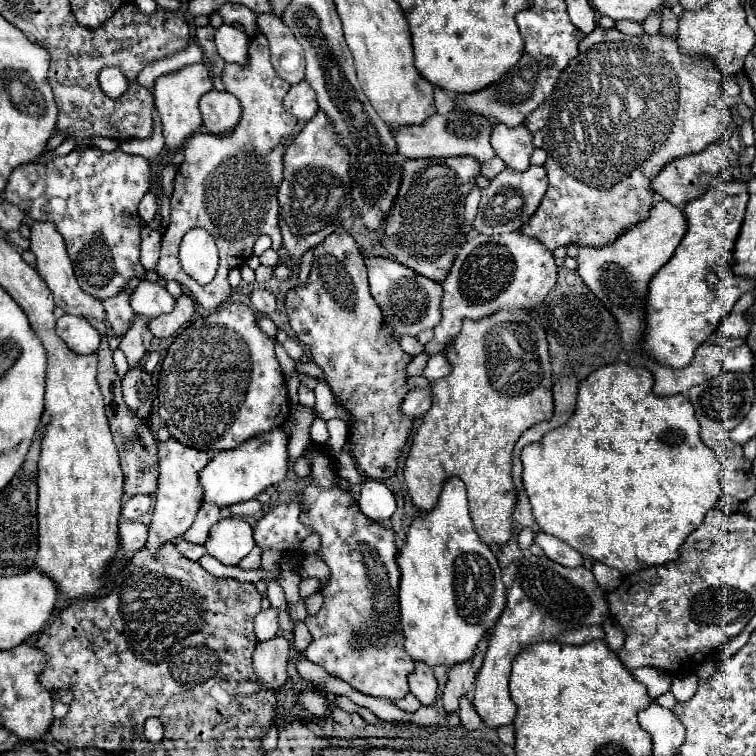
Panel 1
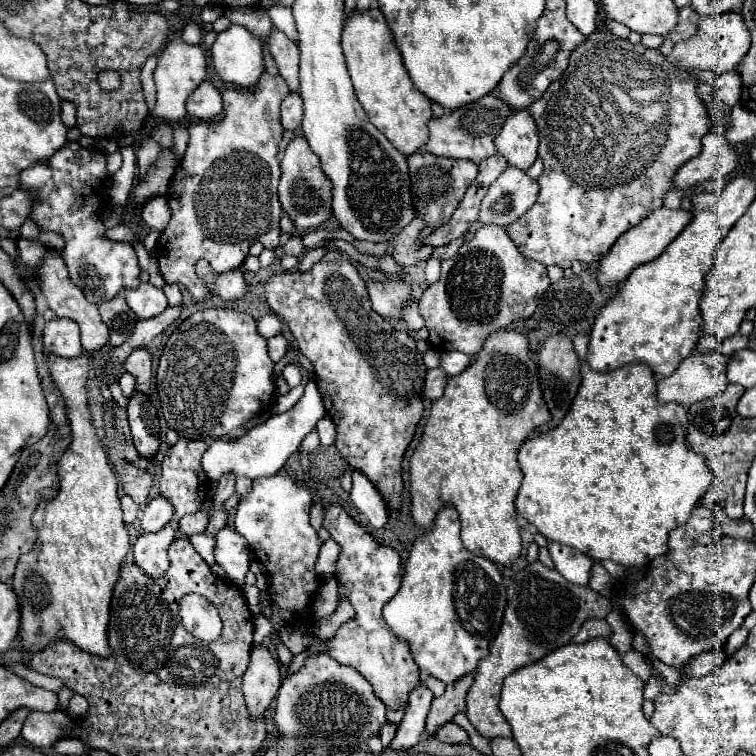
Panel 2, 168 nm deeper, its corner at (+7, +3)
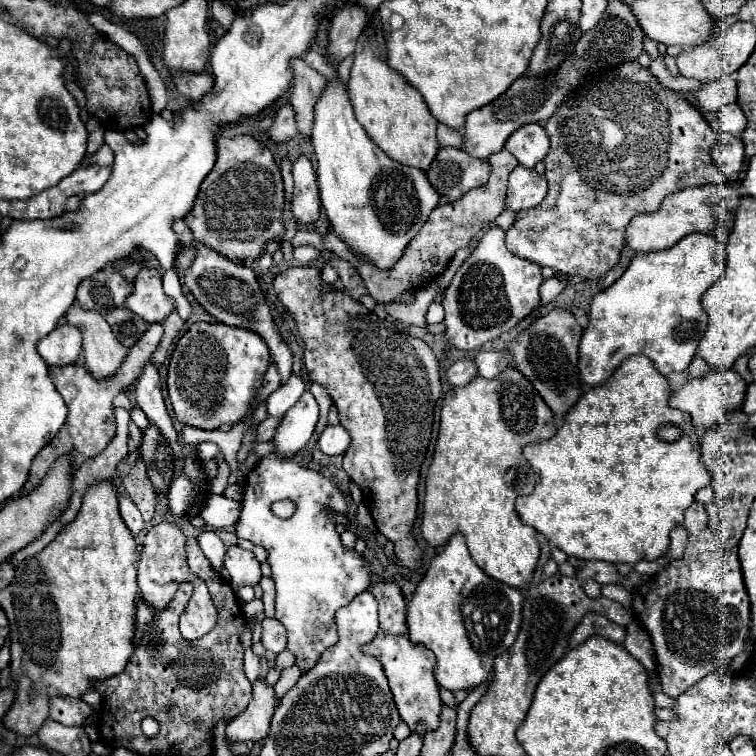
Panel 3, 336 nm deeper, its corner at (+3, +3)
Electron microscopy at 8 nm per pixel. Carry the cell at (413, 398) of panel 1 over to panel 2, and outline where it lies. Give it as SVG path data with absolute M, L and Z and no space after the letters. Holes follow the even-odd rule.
M435 367L431 371L427 371L427 377L425 377L425 391L423 391L423 397L435 401L443 395L445 391L445 385L449 381L449 375L443 373L441 367Z

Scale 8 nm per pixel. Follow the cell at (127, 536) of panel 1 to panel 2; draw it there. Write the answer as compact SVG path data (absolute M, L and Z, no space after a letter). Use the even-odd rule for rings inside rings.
M157 495L149 501L149 505L143 509L143 533L147 531L159 531L173 519L173 505L165 501L165 497Z

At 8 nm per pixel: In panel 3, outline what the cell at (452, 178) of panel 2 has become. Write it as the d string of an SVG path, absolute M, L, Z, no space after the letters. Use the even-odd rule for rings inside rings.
M441 147L425 175L439 195L455 203L469 189L485 185L489 163L487 159L473 159L461 149Z

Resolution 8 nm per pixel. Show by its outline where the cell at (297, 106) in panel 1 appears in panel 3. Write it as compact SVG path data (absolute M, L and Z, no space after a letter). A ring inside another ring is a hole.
M285 103L275 117L273 127L269 129L269 137L277 143L285 143L297 135L297 121L295 121L295 111L289 103Z

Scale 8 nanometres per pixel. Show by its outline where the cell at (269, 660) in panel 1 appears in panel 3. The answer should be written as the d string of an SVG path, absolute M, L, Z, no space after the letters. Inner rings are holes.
M265 679L253 683L253 699L241 717L235 717L227 725L227 741L259 741L269 735L273 711L277 707L277 695L273 685Z

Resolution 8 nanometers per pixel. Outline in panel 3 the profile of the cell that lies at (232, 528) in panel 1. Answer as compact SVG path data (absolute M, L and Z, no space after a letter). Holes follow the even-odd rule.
M239 545L227 547L223 565L229 571L231 583L235 583L235 585L255 585L261 579L259 561L255 559L255 555L251 551L241 549Z

